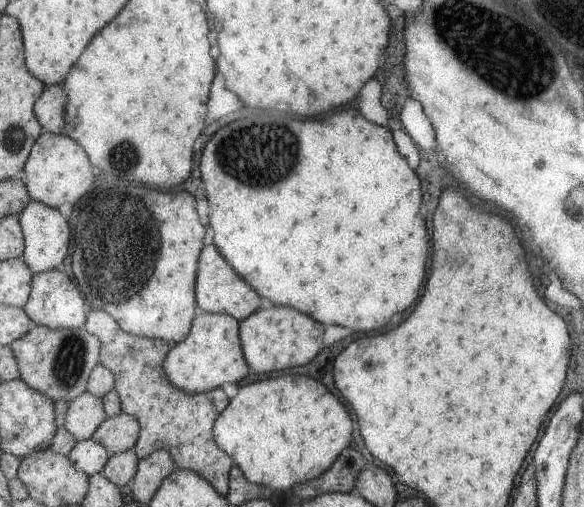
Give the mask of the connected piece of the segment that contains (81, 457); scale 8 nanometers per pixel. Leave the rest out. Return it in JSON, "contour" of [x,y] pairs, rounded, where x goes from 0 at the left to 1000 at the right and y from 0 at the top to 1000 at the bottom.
{"contour":[[[152,864],[130,872],[113,901],[134,929],[152,939],[176,927],[187,897],[180,884]]]}

